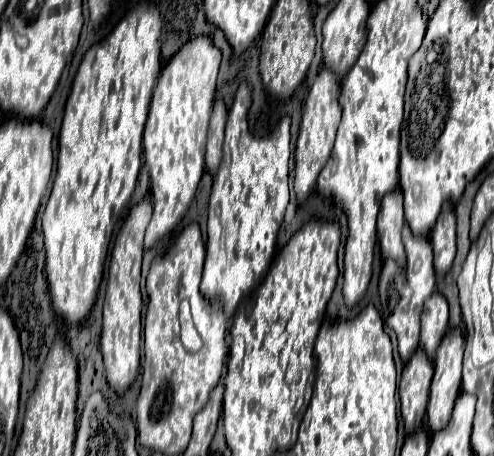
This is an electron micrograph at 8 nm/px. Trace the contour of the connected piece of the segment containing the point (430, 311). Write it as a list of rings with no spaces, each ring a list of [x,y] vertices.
[[[435,291],[427,299],[421,315],[421,347],[429,359],[435,357],[435,347],[449,329],[447,321],[449,321],[449,303],[439,291]]]

